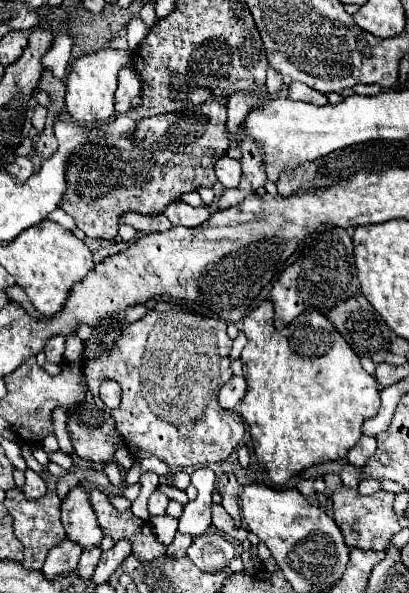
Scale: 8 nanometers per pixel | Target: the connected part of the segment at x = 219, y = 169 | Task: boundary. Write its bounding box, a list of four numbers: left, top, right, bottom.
[214,157,242,187]

